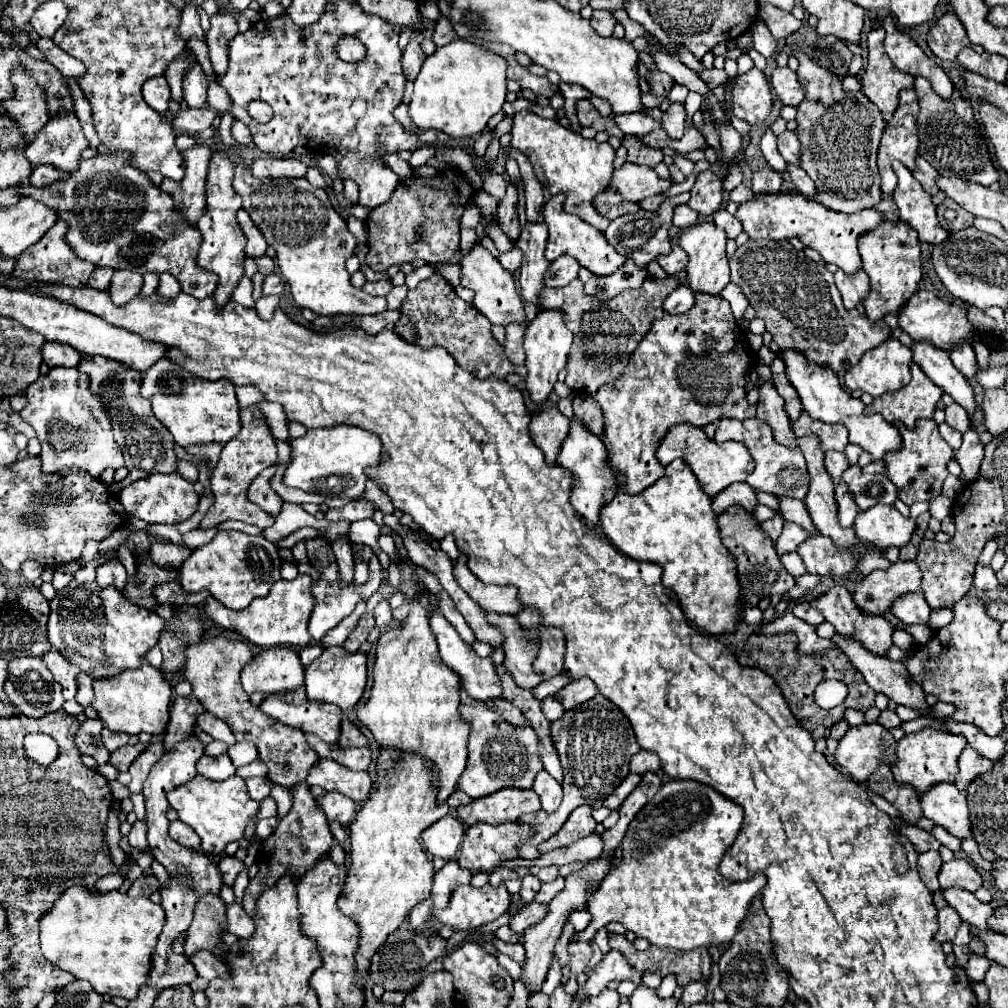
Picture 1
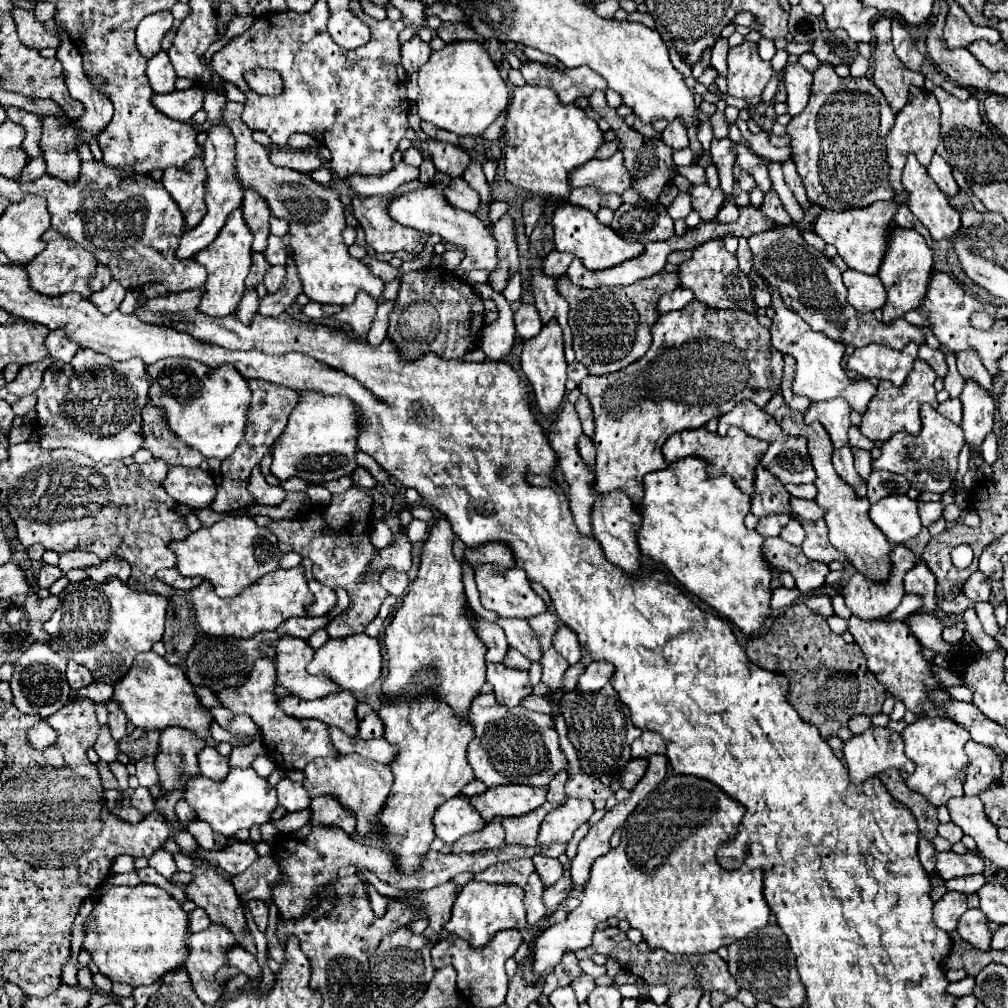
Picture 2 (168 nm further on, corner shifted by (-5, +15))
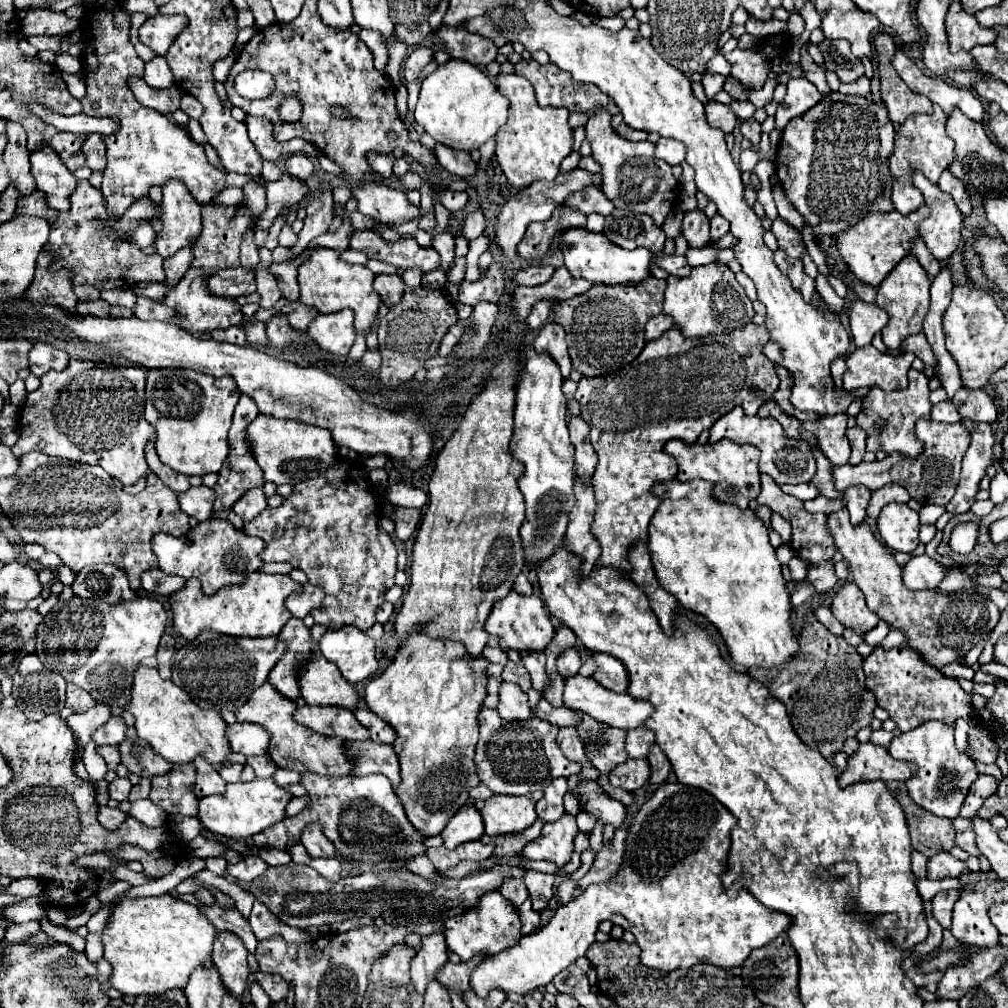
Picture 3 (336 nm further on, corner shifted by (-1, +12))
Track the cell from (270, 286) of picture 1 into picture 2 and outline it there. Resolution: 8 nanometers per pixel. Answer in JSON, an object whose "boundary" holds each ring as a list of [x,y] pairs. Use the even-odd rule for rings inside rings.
{"boundary":[[[270,266],[270,270],[268,270],[266,276],[264,276],[264,286],[266,286],[266,290],[268,290],[268,292],[276,292],[276,290],[280,288],[284,276],[286,276],[286,268],[284,268],[284,266]]]}

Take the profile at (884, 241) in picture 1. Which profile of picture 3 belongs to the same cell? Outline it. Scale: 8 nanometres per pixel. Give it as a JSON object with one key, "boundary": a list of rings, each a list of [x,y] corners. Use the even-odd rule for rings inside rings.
{"boundary":[[[908,253],[898,263],[898,267],[894,267],[894,271],[890,271],[890,275],[880,283],[876,305],[882,307],[890,317],[888,325],[882,329],[882,339],[888,345],[888,349],[896,351],[906,337],[922,331],[922,321],[928,311],[928,289],[930,289],[928,273],[924,271],[914,253]]]}

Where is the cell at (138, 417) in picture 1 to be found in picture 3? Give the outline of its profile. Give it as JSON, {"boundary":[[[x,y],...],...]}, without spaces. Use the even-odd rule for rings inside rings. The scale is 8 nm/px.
{"boundary":[[[152,439],[146,443],[146,461],[148,461],[148,467],[150,467],[170,489],[174,489],[176,493],[186,491],[186,489],[190,487],[190,477],[188,477],[188,475],[182,475],[182,473],[178,473],[178,471],[172,471],[170,467],[166,467],[166,465],[158,459]]]}

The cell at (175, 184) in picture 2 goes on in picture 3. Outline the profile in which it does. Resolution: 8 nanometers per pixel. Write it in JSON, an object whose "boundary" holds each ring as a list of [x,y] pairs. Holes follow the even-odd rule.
{"boundary":[[[170,179],[162,187],[162,231],[154,241],[156,251],[166,259],[178,249],[190,245],[202,231],[202,205],[192,197],[182,181]]]}

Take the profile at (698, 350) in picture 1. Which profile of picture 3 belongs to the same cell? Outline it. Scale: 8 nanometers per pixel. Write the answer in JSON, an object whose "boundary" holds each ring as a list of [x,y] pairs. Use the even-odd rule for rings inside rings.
{"boundary":[[[748,323],[746,327],[734,329],[728,335],[712,337],[684,337],[678,325],[672,325],[662,337],[648,341],[638,359],[626,365],[614,375],[608,377],[582,377],[574,399],[582,407],[582,419],[590,425],[590,439],[598,453],[598,465],[592,475],[594,495],[596,495],[596,513],[592,523],[594,537],[602,543],[602,555],[596,567],[614,567],[622,573],[630,571],[626,561],[628,547],[648,537],[648,523],[654,511],[660,505],[660,499],[650,493],[650,487],[656,481],[672,479],[678,471],[676,461],[664,453],[664,445],[670,439],[682,439],[694,443],[704,429],[710,429],[714,421],[740,405],[746,415],[756,415],[756,411],[772,399],[772,393],[778,389],[776,365],[766,359],[762,347],[770,341],[770,335],[764,325]]]}

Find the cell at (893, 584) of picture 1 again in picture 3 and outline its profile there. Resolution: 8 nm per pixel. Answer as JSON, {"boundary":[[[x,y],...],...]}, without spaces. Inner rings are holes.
{"boundary":[[[852,581],[844,583],[836,591],[830,609],[842,625],[852,627],[860,635],[864,635],[866,631],[876,627],[876,623],[880,621],[880,617],[868,609],[862,591],[858,591],[858,585]]]}

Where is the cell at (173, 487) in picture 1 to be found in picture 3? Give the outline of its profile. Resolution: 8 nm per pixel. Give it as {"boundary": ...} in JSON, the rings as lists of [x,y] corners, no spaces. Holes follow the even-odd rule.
{"boundary":[[[198,485],[198,487],[190,487],[184,493],[178,493],[178,505],[180,509],[190,515],[196,517],[198,521],[206,521],[212,515],[212,503],[214,503],[214,489],[206,487],[206,485]]]}

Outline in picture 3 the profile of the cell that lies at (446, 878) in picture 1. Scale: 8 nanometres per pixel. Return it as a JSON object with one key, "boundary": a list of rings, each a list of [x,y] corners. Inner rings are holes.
{"boundary":[[[432,933],[422,937],[422,945],[412,959],[412,983],[416,985],[420,995],[424,995],[426,985],[434,979],[434,971],[448,961],[446,951],[448,947],[444,933]]]}

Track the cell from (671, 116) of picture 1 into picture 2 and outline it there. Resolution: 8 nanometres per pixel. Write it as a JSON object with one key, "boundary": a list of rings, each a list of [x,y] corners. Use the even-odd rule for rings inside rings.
{"boundary":[[[674,120],[672,124],[666,126],[666,130],[662,132],[662,142],[666,146],[670,146],[672,150],[682,150],[682,148],[688,148],[688,136],[686,136],[686,128]]]}

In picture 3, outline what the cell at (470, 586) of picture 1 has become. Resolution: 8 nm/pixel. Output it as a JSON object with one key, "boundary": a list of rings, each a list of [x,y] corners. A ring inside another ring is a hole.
{"boundary":[[[514,589],[504,597],[504,599],[498,599],[486,619],[486,631],[490,635],[498,635],[502,641],[502,649],[516,649],[516,651],[522,651],[522,649],[534,649],[534,651],[544,651],[546,645],[552,641],[556,629],[552,625],[552,619],[550,619],[550,613],[544,605],[544,601],[536,595],[520,595],[516,593]]]}

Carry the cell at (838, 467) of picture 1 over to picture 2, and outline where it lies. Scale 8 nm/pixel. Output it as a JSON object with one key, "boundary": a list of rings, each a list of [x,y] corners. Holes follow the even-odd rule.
{"boundary":[[[844,446],[844,448],[840,448],[840,450],[834,450],[832,462],[834,462],[834,468],[836,468],[838,476],[840,476],[846,484],[850,484],[860,498],[866,498],[866,482],[864,482],[862,478],[858,478],[858,472],[854,470],[854,460],[852,460],[850,446]]]}

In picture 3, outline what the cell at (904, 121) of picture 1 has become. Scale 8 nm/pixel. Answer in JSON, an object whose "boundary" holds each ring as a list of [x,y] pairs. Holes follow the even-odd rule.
{"boundary":[[[934,105],[934,113],[932,115],[910,115],[896,131],[896,139],[894,139],[894,151],[888,159],[890,163],[890,173],[892,173],[892,201],[896,205],[896,209],[900,213],[910,213],[914,209],[918,209],[924,199],[922,193],[918,189],[912,187],[910,183],[910,175],[914,169],[922,171],[930,181],[938,183],[940,173],[948,167],[948,163],[952,161],[954,155],[954,141],[946,135],[944,131],[946,127],[946,113]]]}

